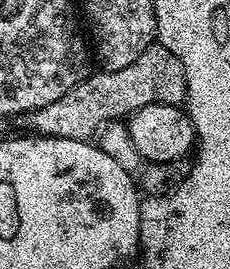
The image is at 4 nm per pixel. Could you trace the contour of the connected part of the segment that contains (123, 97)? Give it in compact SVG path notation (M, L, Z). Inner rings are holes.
M154 43L127 67L119 71L90 72L78 85L71 87L67 95L55 99L55 103L51 103L47 110L47 133L50 137L83 141L92 138L92 133L100 125L117 121L120 117L121 120L128 119L132 113L139 111L139 107L147 107L147 103L184 106L186 91L185 65L179 63L179 59L167 51L167 47Z

